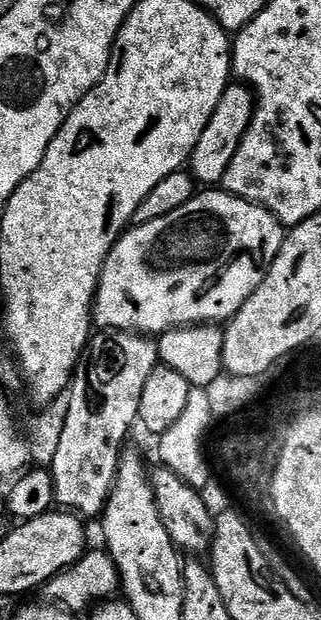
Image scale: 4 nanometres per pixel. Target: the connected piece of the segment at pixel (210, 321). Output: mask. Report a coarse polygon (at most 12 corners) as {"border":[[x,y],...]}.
{"border":[[202,190],[105,259],[101,329],[228,321],[287,231]]}

